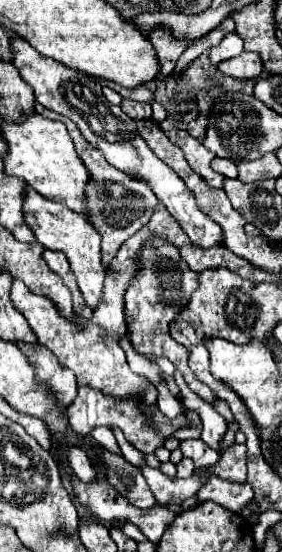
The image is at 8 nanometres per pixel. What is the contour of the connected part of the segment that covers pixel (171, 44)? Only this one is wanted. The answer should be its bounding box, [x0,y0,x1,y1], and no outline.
[147,27,189,79]

